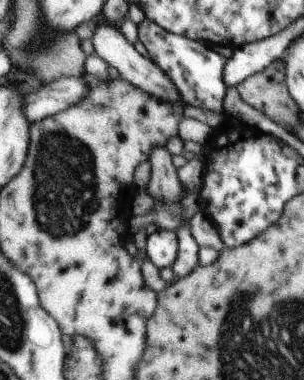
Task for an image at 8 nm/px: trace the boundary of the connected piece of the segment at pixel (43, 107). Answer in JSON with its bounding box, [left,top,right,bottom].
[25,77,90,124]

